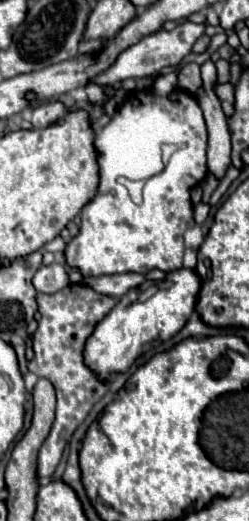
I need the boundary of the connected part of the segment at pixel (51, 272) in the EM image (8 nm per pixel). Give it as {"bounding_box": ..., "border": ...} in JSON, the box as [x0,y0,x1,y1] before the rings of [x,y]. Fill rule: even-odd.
{"bounding_box":[32,262,69,294],"border":[[[53,262],[51,266],[41,266],[35,272],[32,283],[37,292],[53,294],[53,292],[59,292],[61,288],[69,286],[69,276],[67,276],[67,270],[61,264]]]}

